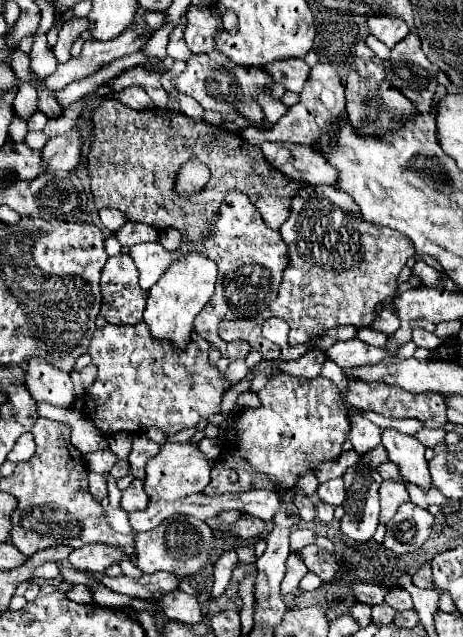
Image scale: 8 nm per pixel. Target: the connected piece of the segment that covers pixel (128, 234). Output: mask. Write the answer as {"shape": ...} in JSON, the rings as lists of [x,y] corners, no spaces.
{"shape":[[[127,221],[119,231],[115,231],[115,237],[121,245],[133,247],[137,243],[145,243],[145,241],[155,241],[159,237],[159,231],[155,227],[149,227],[145,223],[131,223]]]}

